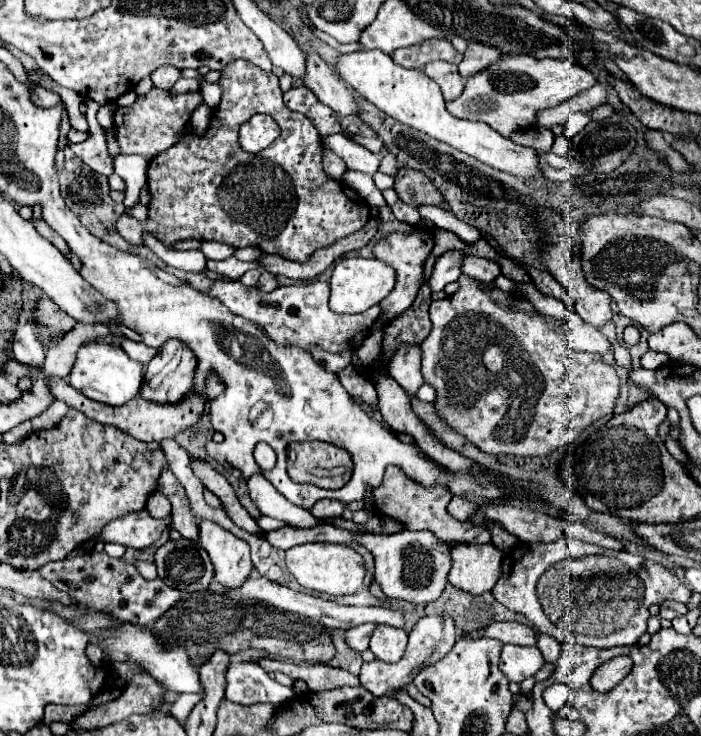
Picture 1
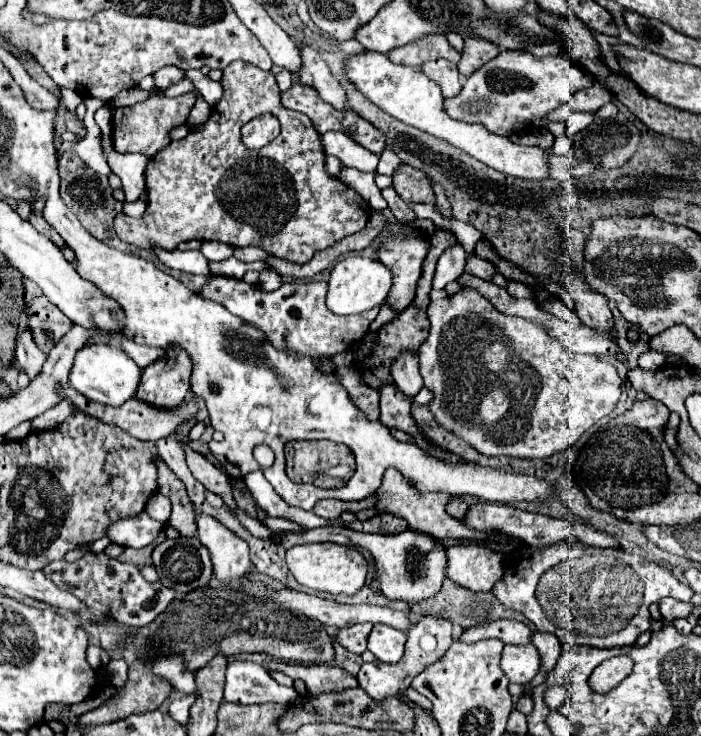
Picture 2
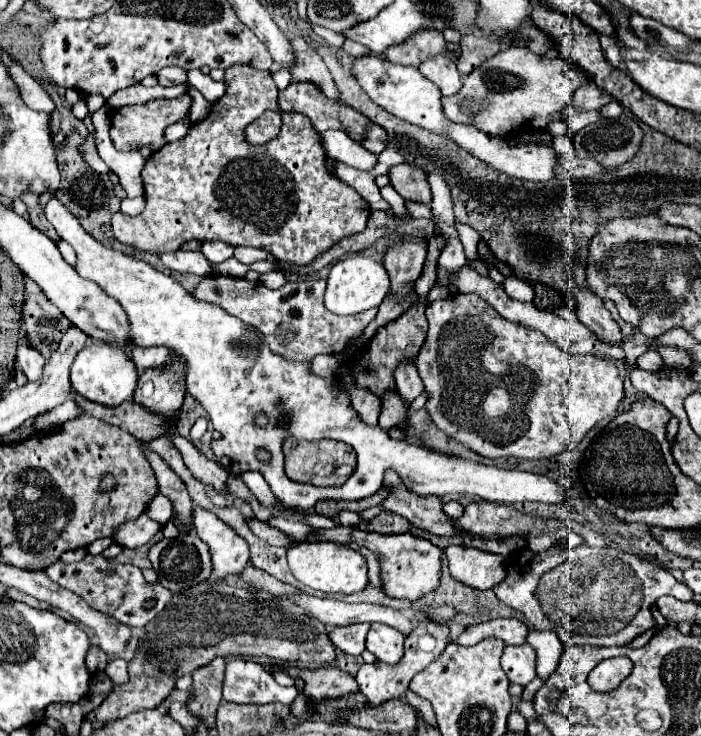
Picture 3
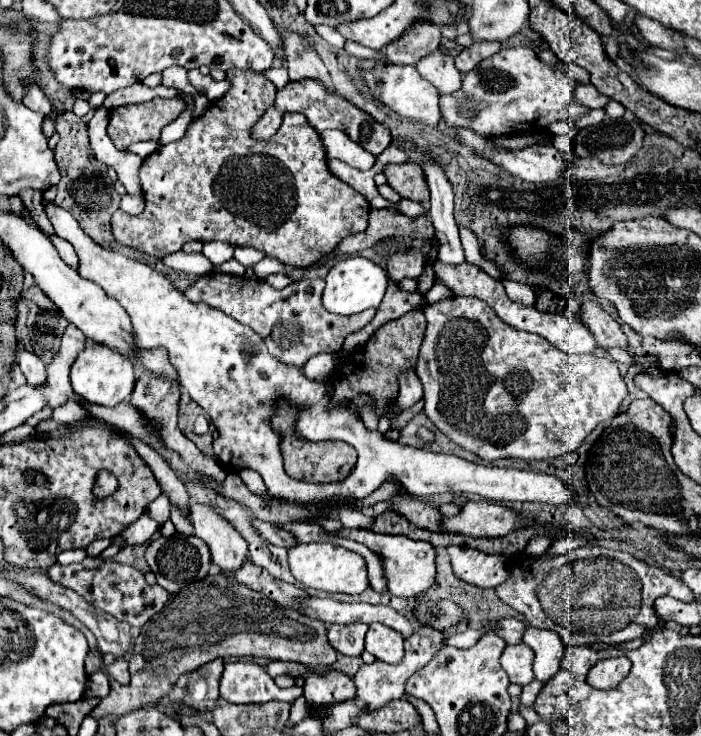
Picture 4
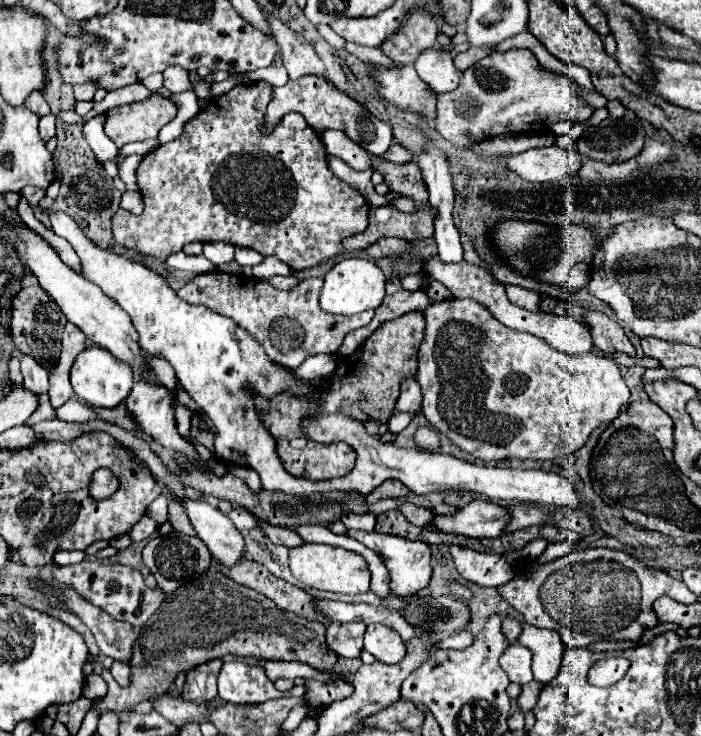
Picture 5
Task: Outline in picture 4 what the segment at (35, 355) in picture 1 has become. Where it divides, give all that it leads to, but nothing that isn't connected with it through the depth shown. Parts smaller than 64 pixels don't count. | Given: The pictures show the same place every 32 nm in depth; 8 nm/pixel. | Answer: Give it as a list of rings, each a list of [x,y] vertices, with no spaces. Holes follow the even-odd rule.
[[[24,348],[18,350],[18,358],[16,358],[22,374],[26,376],[28,384],[44,384],[44,362],[38,354],[28,352]]]

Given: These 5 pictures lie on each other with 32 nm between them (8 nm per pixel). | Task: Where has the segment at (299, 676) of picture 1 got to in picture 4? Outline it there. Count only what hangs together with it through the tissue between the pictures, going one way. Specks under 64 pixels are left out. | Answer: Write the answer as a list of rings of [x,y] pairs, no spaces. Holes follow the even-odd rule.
[[[318,670],[304,674],[304,698],[312,706],[324,706],[348,700],[356,694],[354,680],[338,670]]]

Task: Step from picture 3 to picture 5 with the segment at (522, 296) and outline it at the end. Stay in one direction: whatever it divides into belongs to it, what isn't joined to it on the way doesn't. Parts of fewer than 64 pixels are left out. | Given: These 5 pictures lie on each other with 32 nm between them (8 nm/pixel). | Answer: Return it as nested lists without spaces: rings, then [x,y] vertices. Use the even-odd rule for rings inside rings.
[[[508,286],[508,296],[510,296],[510,302],[516,302],[518,306],[526,308],[526,310],[538,310],[538,304],[540,304],[540,296],[526,290],[526,288],[520,288],[520,286]]]

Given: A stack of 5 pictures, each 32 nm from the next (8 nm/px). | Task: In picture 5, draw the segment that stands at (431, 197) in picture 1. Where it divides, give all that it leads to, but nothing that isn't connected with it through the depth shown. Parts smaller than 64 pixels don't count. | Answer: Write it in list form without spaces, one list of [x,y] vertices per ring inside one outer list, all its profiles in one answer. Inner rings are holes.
[[[374,156],[372,162],[374,162],[374,168],[384,176],[390,190],[398,192],[400,196],[408,196],[418,204],[428,202],[428,190],[416,162],[394,164],[394,162],[380,160],[378,156]]]

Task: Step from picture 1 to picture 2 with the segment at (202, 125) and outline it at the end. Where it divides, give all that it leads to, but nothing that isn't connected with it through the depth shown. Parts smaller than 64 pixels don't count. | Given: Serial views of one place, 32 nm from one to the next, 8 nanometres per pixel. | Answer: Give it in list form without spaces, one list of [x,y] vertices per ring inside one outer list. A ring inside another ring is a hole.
[[[198,96],[196,108],[192,110],[192,114],[190,114],[190,118],[188,118],[188,126],[190,126],[190,128],[200,128],[202,124],[206,124],[210,112],[212,112],[212,108],[206,104],[206,100],[204,100],[202,96]]]

